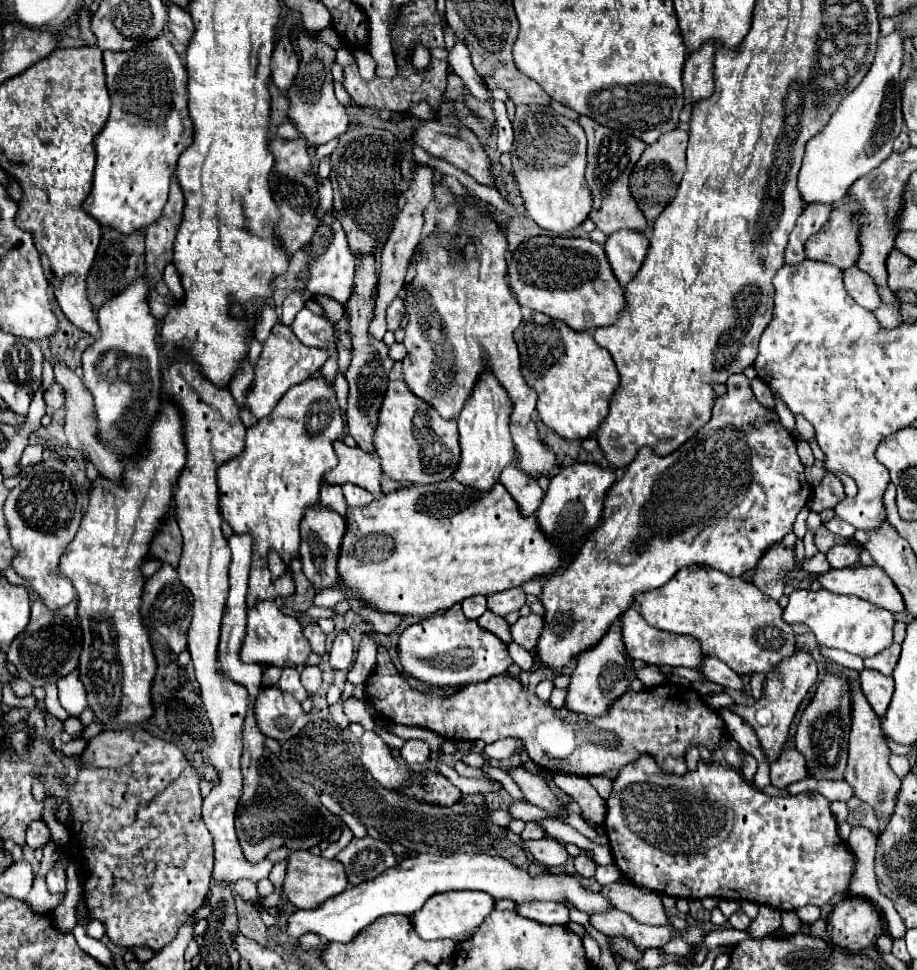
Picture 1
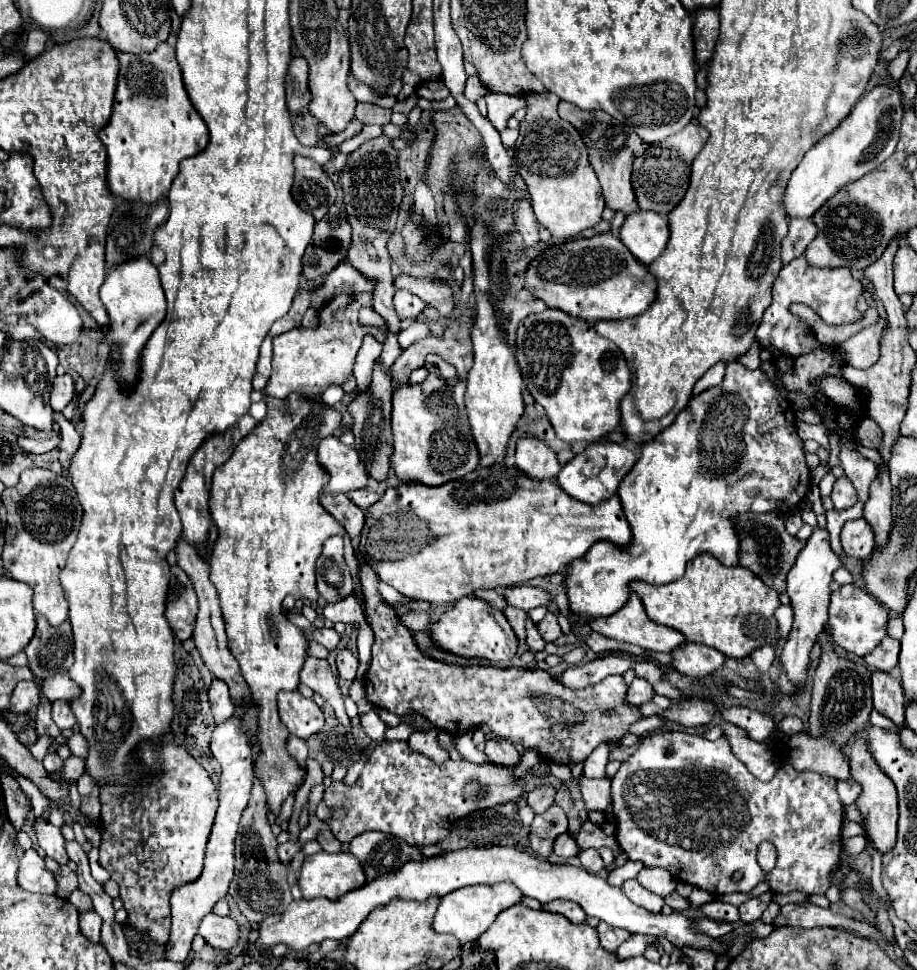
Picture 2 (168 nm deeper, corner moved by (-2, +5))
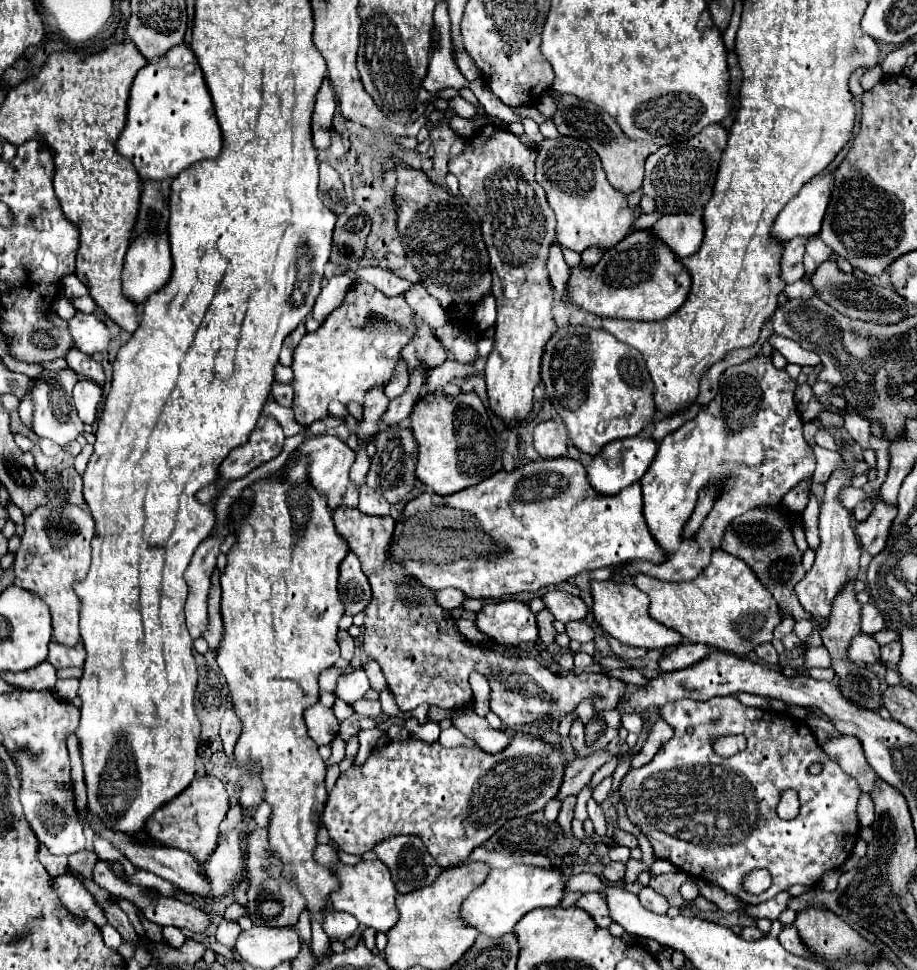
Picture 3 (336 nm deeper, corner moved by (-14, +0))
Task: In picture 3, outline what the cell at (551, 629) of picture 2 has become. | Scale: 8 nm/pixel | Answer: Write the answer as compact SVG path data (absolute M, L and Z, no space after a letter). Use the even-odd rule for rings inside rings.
M577 620L577 622L567 622L565 624L565 634L571 638L571 640L577 640L577 642L589 642L589 640L593 640L593 630L591 630L591 626L587 624L587 622L581 622L581 620Z

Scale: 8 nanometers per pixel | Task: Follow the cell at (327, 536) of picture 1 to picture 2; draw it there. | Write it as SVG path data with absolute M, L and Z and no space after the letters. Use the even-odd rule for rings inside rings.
M329 537L317 561L317 591L327 603L337 603L353 593L351 571L343 557L343 539Z

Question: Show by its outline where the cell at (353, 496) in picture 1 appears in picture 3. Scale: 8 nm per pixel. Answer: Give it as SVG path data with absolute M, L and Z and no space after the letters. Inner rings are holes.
M361 486L361 492L359 492L359 510L369 514L369 516L389 516L389 504L387 500L371 490L369 486Z

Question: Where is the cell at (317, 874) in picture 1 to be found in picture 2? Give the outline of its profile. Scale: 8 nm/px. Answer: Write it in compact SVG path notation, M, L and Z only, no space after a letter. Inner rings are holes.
M319 851L315 855L307 855L301 865L299 885L305 899L339 899L349 891L361 889L365 883L367 877L363 867L351 853Z

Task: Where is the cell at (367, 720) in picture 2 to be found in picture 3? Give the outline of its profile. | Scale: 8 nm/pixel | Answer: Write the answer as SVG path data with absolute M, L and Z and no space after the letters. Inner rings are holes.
M357 700L357 702L351 704L351 708L353 708L357 714L365 716L365 718L379 718L379 716L383 714L379 700L375 700L375 702L369 702L369 700Z

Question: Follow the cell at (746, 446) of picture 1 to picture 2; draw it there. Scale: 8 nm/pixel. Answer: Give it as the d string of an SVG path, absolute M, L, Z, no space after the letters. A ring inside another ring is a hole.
M731 363L727 365L727 371L725 371L725 379L721 385L717 387L709 387L705 389L699 397L691 399L687 403L687 407L677 415L675 423L669 425L667 429L663 429L659 435L655 435L651 441L643 443L641 447L641 457L637 459L637 463L633 465L633 469L623 477L621 485L619 485L619 497L621 497L621 503L623 503L623 511L625 511L625 517L631 525L631 531L633 531L633 541L631 541L631 547L629 549L619 549L615 547L613 543L607 543L607 541L599 541L595 543L585 557L573 561L569 567L567 567L567 579L565 579L565 585L567 585L567 597L569 597L569 605L571 605L571 611L575 615L577 621L581 619L591 619L591 617L607 617L615 611L619 611L627 599L629 599L629 583L633 579L647 579L647 583L653 583L653 585L665 585L665 583L671 583L675 579L681 579L683 573L685 573L685 565L697 557L699 553L707 551L711 553L713 557L717 557L723 565L737 565L739 563L739 539L737 539L737 533L735 533L735 527L731 523L731 515L733 513L745 513L745 511L753 511L753 513L767 513L767 511L785 511L785 509L795 509L803 497L807 495L809 487L811 487L811 477L809 477L809 467L805 463L805 453L803 453L803 445L801 445L801 439L795 431L795 409L793 405L777 391L775 383L767 377L767 373L763 369L747 369L743 367L741 363Z

